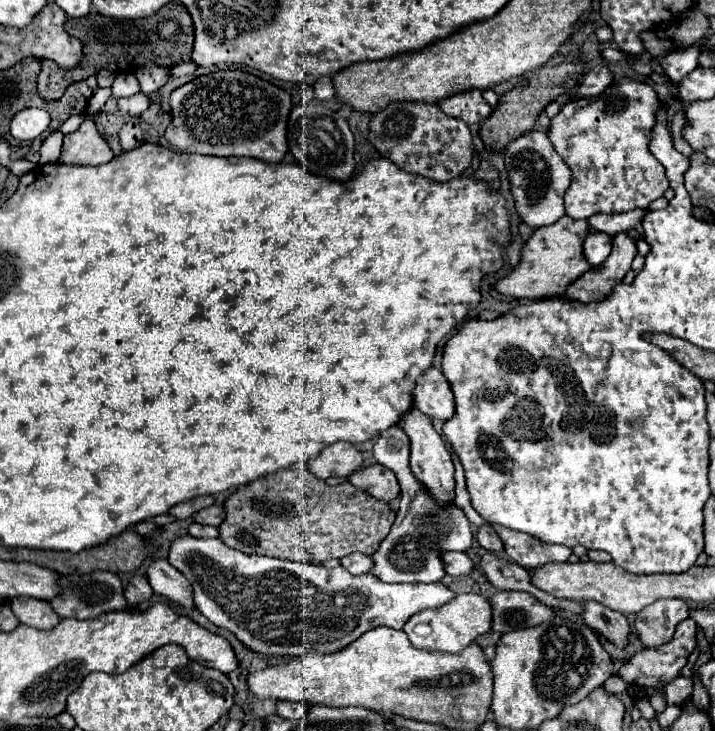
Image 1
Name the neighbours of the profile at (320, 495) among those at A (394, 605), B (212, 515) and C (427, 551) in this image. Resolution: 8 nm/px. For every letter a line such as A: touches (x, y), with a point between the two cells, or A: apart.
A: touches (264, 555)
B: touches (225, 515)
C: touches (386, 535)

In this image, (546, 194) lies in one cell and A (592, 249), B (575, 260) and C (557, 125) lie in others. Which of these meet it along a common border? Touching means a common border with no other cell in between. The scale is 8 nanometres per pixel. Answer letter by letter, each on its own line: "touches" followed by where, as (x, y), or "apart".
A: apart
B: touches (550, 223)
C: touches (566, 164)

